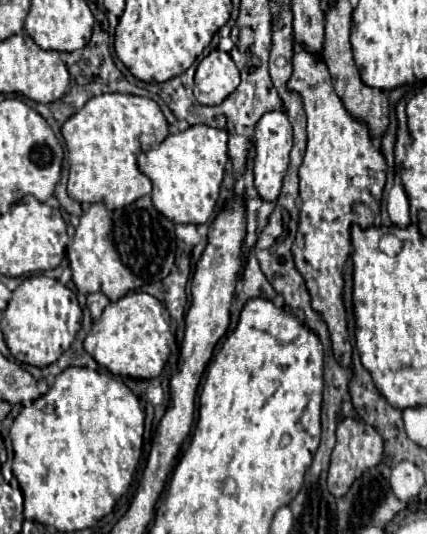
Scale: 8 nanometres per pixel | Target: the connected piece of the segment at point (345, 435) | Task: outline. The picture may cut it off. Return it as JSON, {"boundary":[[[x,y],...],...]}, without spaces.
{"boundary":[[[345,418],[343,422],[339,422],[337,426],[337,444],[333,448],[333,454],[331,454],[331,468],[329,468],[329,480],[327,480],[327,486],[329,486],[329,492],[335,494],[335,498],[341,498],[349,492],[349,486],[367,470],[375,468],[383,458],[383,438],[381,434],[361,422],[361,420],[353,420],[353,418]]]}

